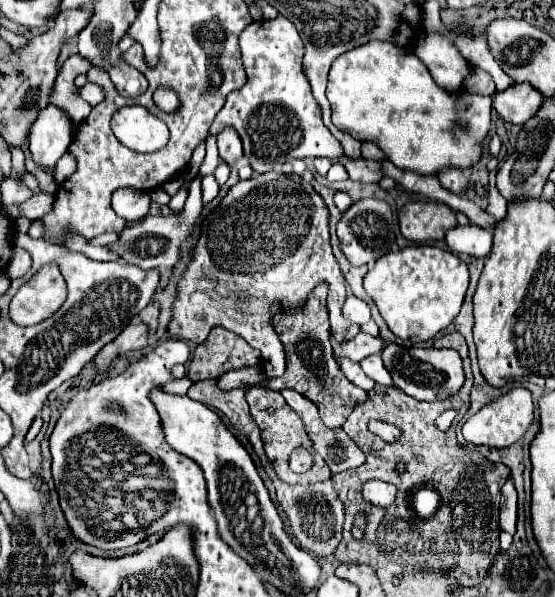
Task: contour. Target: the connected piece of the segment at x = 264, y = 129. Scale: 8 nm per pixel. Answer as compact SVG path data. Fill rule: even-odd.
M284 16L252 22L240 34L240 50L248 80L240 90L228 94L224 108L210 126L210 134L218 134L224 126L236 128L244 142L244 154L258 174L292 158L344 158L340 142L322 122L322 110L302 70L304 42L294 24Z

